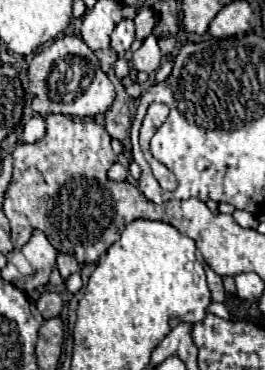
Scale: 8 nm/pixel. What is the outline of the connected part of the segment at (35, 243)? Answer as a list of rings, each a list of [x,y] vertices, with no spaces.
[[[36,230],[34,236],[28,240],[28,244],[22,248],[22,254],[26,256],[26,260],[32,264],[34,268],[34,274],[28,276],[24,282],[20,282],[18,286],[22,290],[32,290],[32,288],[38,288],[38,286],[44,286],[48,284],[48,278],[50,278],[50,272],[52,268],[56,266],[56,256],[58,252],[54,250],[54,246],[48,242],[48,238]]]

